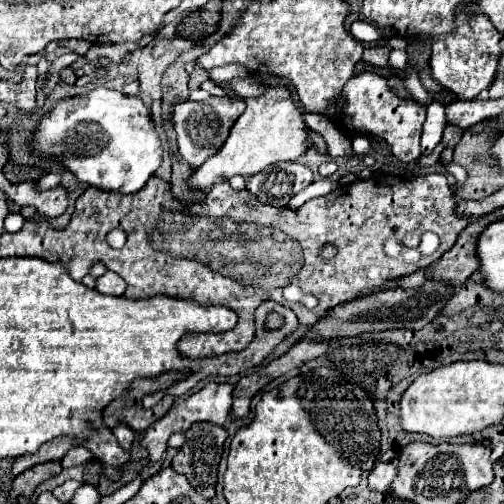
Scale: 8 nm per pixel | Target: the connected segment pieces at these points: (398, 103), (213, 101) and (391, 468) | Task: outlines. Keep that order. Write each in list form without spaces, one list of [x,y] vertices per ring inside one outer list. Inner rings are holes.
[[[362,72],[354,78],[350,78],[346,82],[342,94],[346,98],[344,124],[348,128],[384,138],[392,146],[394,156],[406,164],[412,164],[420,158],[420,134],[422,134],[424,118],[426,118],[426,110],[422,106],[418,106],[410,98],[396,96],[388,88],[386,80],[372,72]]]
[[[210,96],[206,102],[186,100],[186,102],[176,104],[174,106],[174,128],[178,134],[180,156],[192,168],[200,168],[200,164],[204,164],[208,156],[214,156],[222,148],[232,124],[238,120],[244,108],[246,108],[246,102],[242,98],[230,98],[230,96],[224,96],[224,98]]]
[[[378,462],[370,476],[368,476],[368,484],[370,484],[370,490],[374,492],[388,492],[390,490],[390,482],[394,480],[396,476],[396,466],[392,462]]]

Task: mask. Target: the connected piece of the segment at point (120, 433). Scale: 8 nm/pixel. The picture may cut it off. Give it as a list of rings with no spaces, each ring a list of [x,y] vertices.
[[[120,424],[116,426],[113,430],[114,435],[118,439],[118,442],[124,450],[131,452],[133,442],[135,441],[135,434],[131,428]]]

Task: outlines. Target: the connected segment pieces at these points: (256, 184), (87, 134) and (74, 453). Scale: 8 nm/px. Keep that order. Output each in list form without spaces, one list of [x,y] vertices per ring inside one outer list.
[[[284,162],[264,168],[246,180],[246,190],[270,206],[288,206],[290,198],[312,184],[312,170],[298,162]]]
[[[94,88],[90,94],[56,102],[56,108],[40,122],[40,130],[34,136],[34,148],[38,154],[60,160],[80,182],[120,194],[138,192],[162,166],[162,140],[156,130],[150,106],[146,106],[140,96],[126,96],[108,88]]]
[[[83,446],[71,449],[61,460],[63,468],[70,468],[84,464],[86,461],[93,458],[90,450]]]

